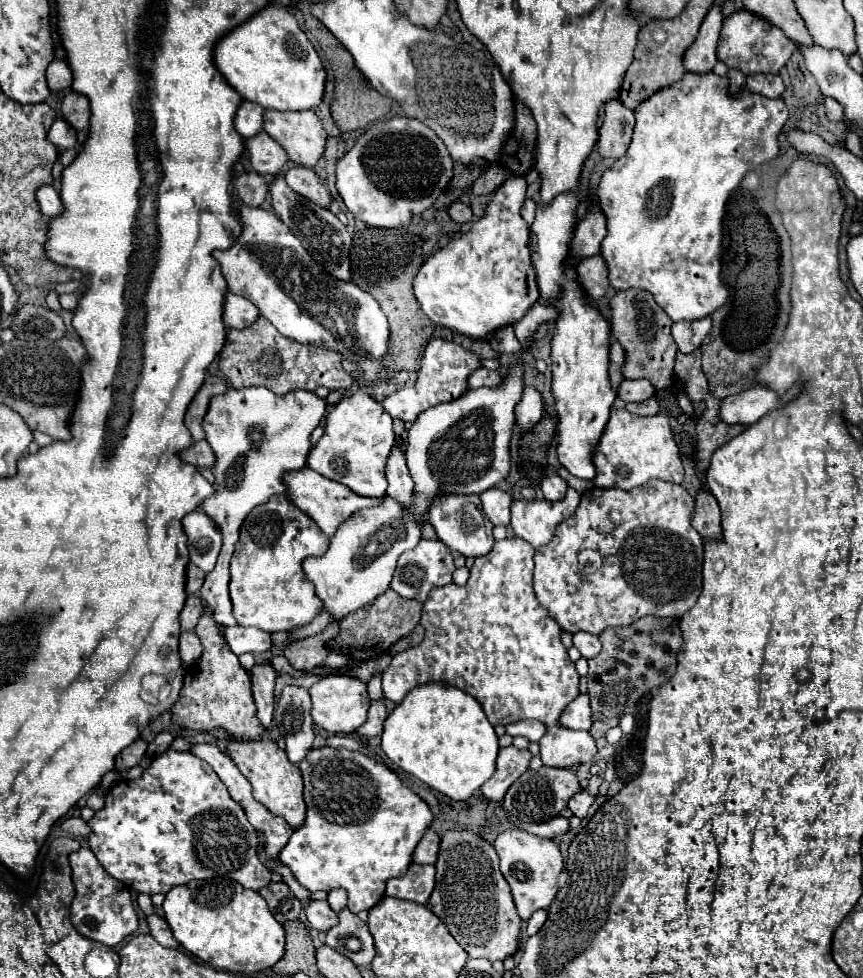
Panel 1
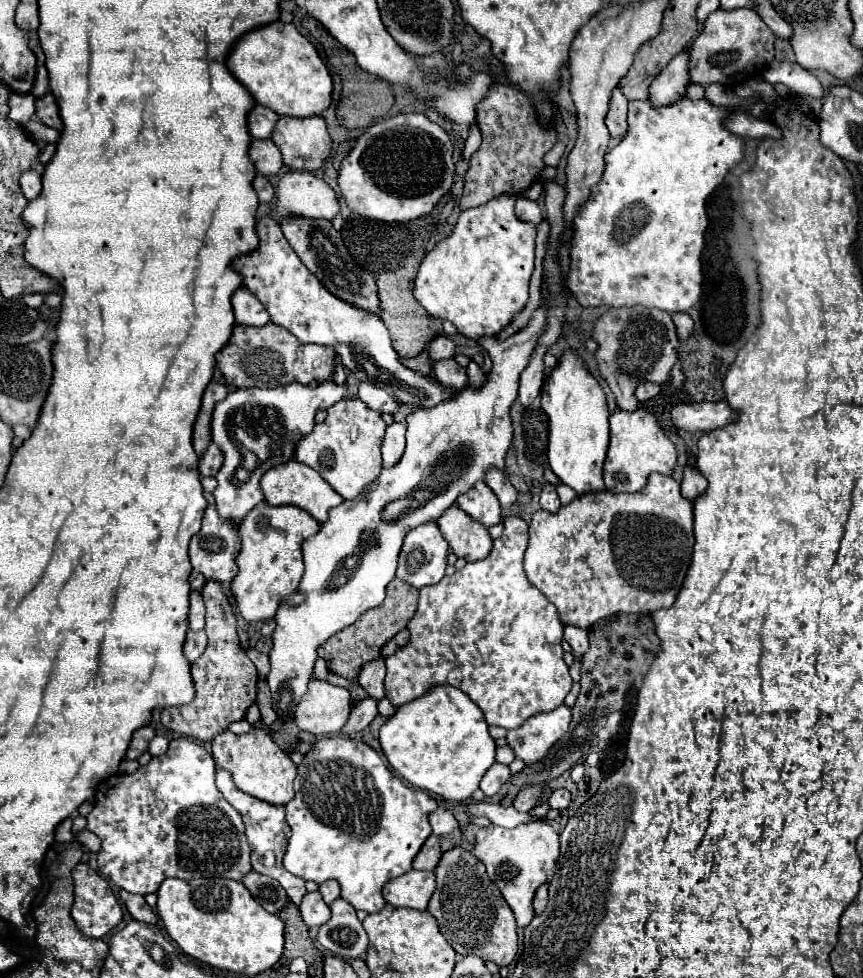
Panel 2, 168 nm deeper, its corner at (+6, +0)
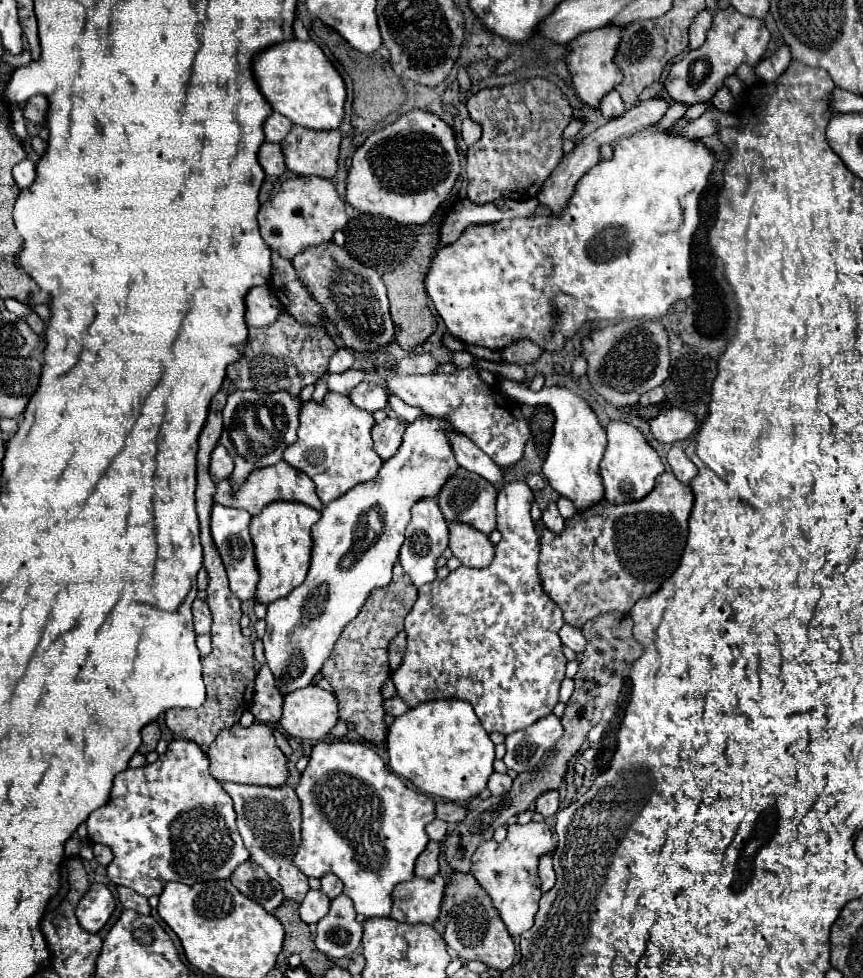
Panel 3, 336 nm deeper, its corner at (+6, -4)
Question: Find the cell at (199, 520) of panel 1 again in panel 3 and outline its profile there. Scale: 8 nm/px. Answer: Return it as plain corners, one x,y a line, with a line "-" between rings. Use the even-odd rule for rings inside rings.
215,504
213,512
211,512
213,542
219,548
223,564
227,568
229,588
241,602
255,598
255,590
257,590
257,582
259,582
257,564
255,564
255,558
253,558
253,540
249,536
249,520
251,520
251,516
245,510
239,510
239,508

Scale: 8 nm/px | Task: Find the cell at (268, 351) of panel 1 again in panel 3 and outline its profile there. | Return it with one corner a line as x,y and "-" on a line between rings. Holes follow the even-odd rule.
283,312
267,328
249,328
249,342
245,352
235,364
227,368
227,376
241,390
251,388
267,394
285,390
291,396
299,396
307,384
315,384
327,374
329,358
337,348
339,346
327,328
299,324
293,320
293,316
289,316
289,312

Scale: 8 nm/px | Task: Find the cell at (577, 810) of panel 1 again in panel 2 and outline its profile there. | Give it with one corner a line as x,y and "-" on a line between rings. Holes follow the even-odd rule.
565,788
553,790
547,802
549,802
549,806
551,806
551,808
555,808
555,810
563,812
563,810
567,810
567,808
569,808
569,804
571,804
571,792
569,792
569,790
565,790

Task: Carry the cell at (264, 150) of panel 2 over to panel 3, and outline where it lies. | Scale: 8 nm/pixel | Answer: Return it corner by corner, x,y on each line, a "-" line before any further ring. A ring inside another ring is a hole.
265,142
261,146
261,150
259,150
259,164
263,166
263,170
265,170
267,176
281,176
285,172
281,144

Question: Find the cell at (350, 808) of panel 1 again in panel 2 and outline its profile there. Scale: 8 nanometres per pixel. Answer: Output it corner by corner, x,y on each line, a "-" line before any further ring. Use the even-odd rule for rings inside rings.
331,736
321,738
297,766
295,800
285,808
285,818
293,832
283,856
285,870
317,884
337,880
341,886
341,898
345,898
355,910
373,914
385,906
385,898
381,896
383,884
411,870
415,854
431,834
429,814
437,808
437,802
427,792
403,784
365,742

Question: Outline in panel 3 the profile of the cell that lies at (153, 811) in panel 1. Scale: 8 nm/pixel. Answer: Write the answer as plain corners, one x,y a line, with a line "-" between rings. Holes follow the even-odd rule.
183,738
171,740
167,752
153,764
121,772
115,778
109,802
89,816
87,832
91,842
105,844
113,850
115,858
107,866
109,880
113,884
127,886
145,898
161,894
163,886
171,880
191,886
197,882
229,878
229,874
249,858
249,852
237,832
235,810
229,794
209,774
209,760
205,752
195,742

